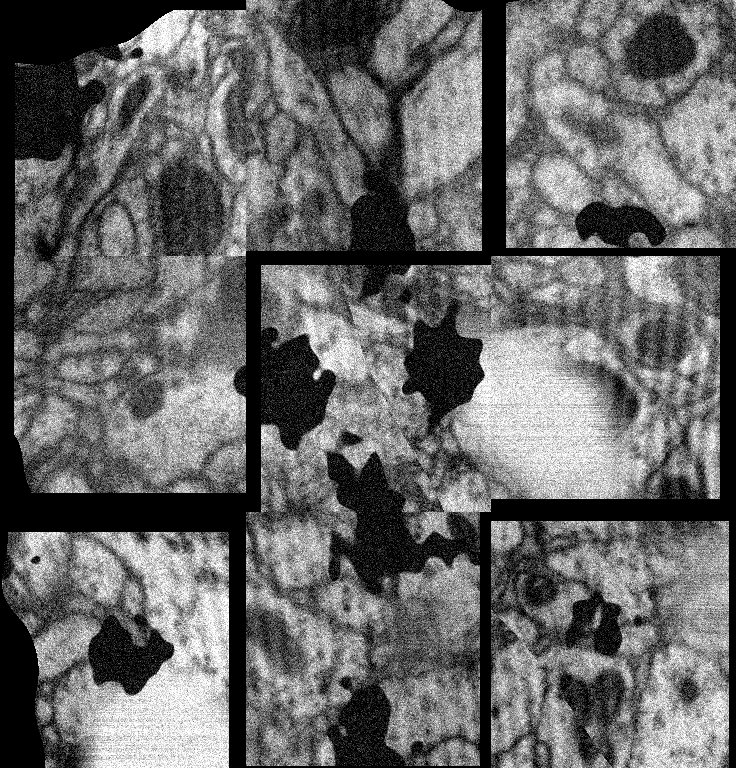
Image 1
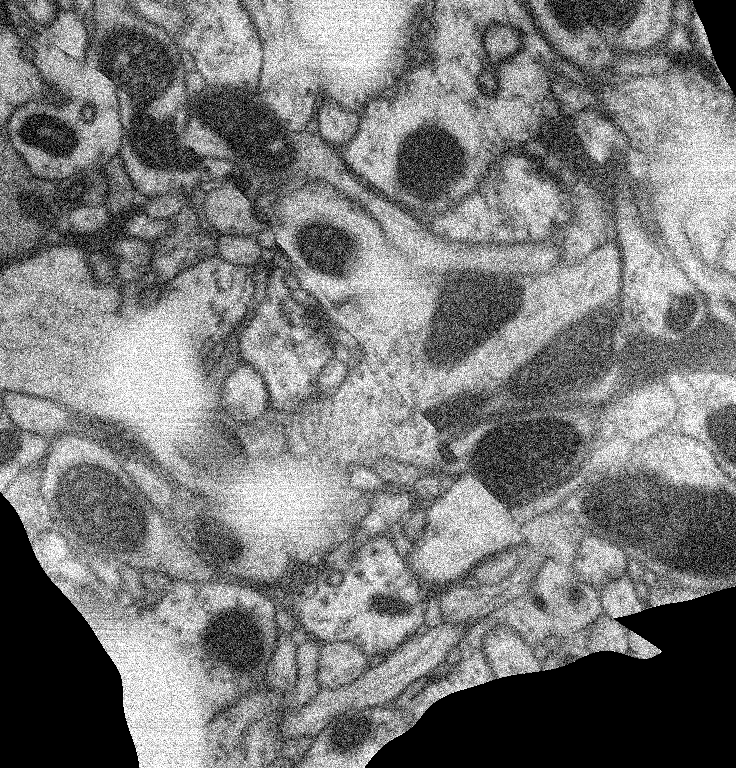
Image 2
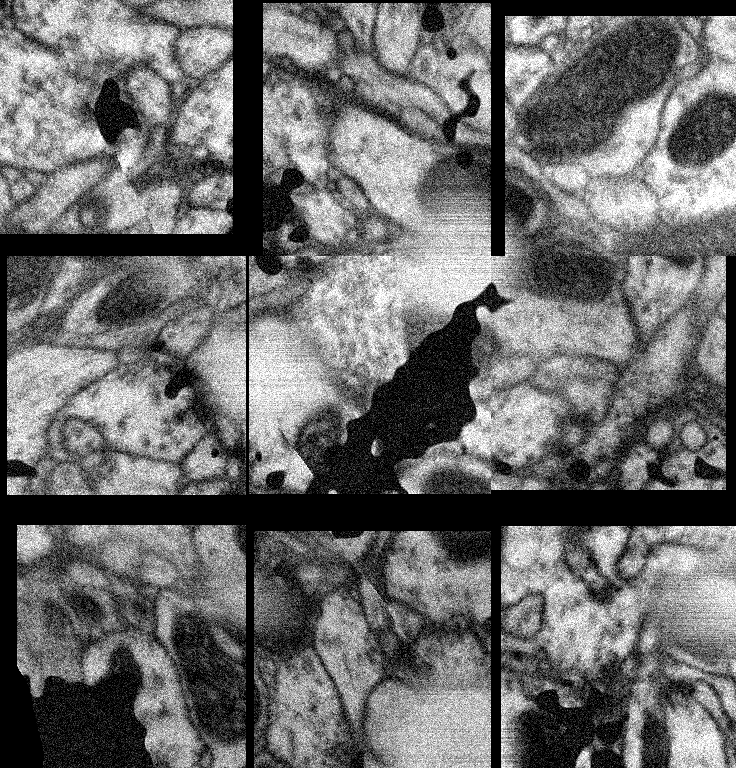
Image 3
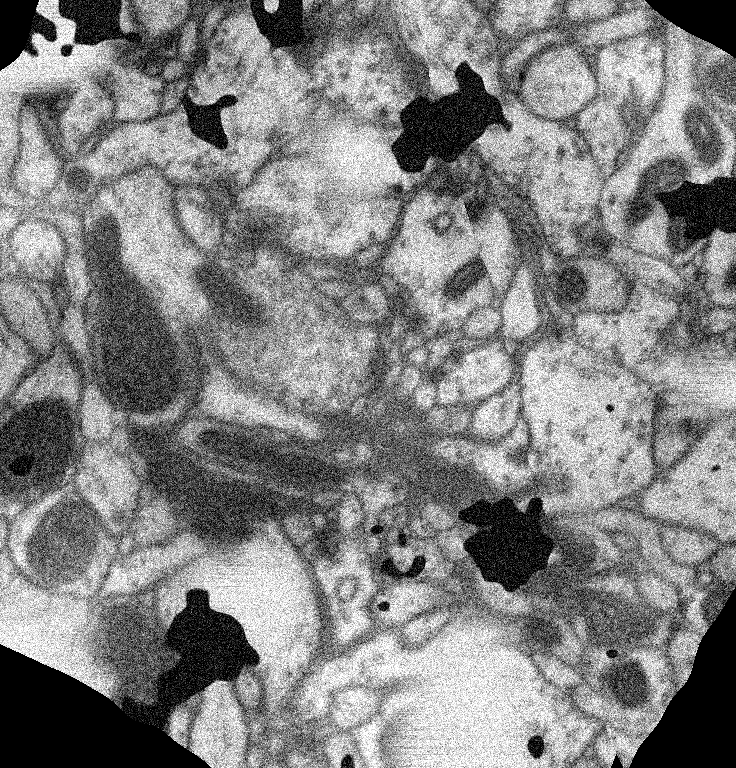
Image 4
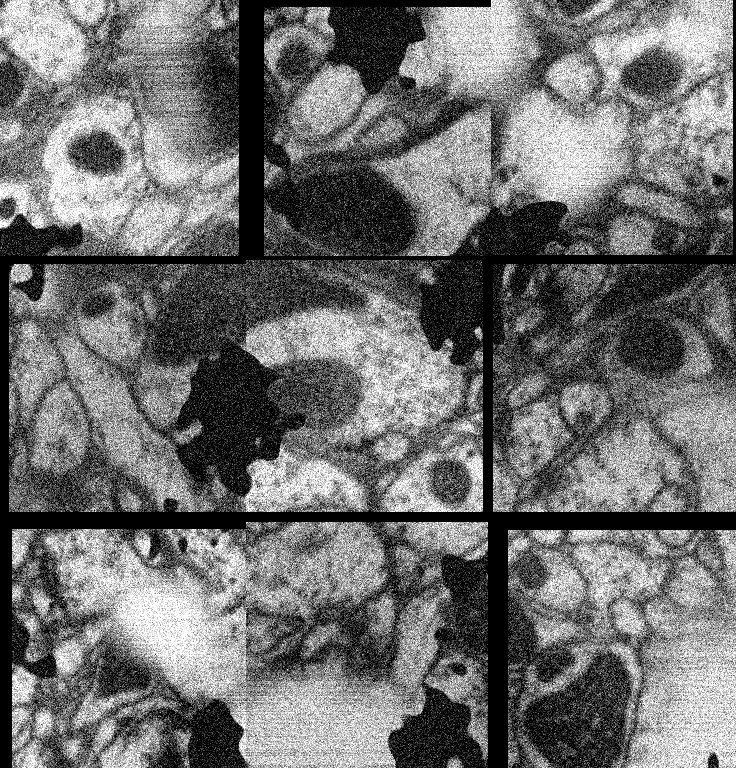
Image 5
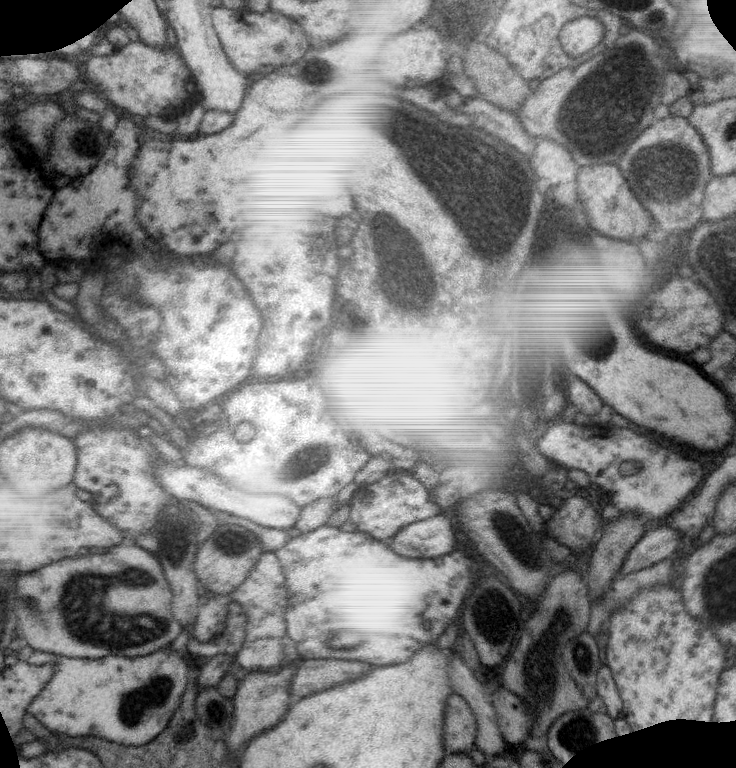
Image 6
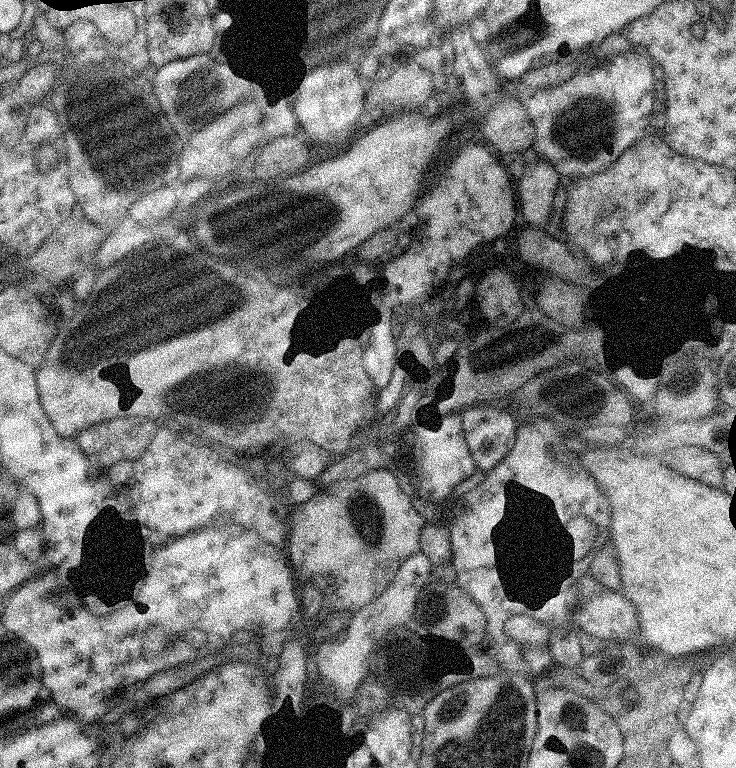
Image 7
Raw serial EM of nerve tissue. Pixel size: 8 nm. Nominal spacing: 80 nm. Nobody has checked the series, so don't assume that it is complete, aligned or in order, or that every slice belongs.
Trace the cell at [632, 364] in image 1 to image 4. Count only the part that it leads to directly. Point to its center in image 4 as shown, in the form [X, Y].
[616, 518]

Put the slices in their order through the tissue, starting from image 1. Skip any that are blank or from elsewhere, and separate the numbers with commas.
1, 4, 6, 7, 5, 3, 2

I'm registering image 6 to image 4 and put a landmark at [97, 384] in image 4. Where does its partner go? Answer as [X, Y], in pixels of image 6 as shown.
[522, 154]

